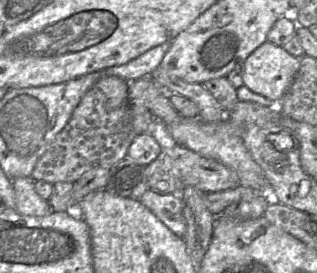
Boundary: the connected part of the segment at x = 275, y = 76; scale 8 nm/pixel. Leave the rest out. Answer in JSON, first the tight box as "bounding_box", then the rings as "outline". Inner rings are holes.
{"bounding_box":[243,41,300,103],"outline":[[[265,41],[243,61],[243,82],[252,92],[279,103],[300,68],[300,58]]]}

